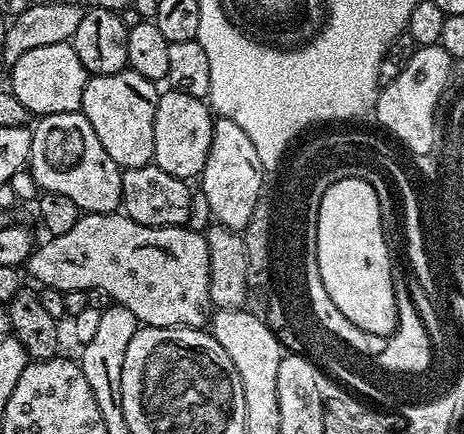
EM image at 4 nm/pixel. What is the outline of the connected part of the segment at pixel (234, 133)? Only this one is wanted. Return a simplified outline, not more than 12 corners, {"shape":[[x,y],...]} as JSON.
{"shape":[[215,118],[200,184],[213,222],[242,233],[264,194],[254,139]]}

